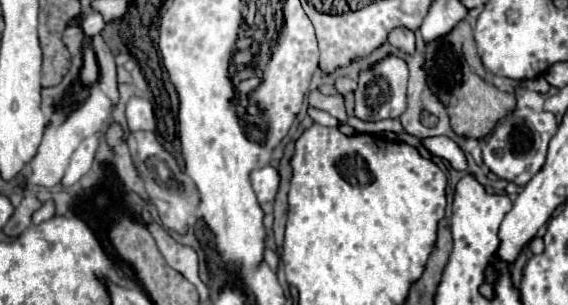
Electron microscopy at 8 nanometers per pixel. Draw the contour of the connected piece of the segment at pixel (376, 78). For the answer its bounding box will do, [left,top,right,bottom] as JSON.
[355,55,409,121]

